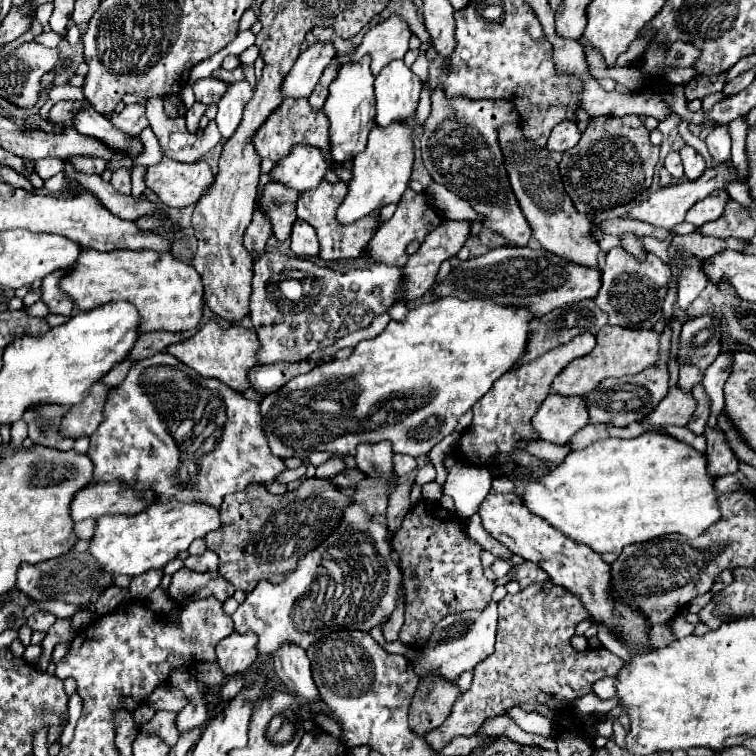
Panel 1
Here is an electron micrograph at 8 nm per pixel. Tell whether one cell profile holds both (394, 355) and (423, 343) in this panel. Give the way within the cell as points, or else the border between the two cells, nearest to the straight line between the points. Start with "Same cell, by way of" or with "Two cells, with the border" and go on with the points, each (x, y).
Same cell, by way of (410, 355)

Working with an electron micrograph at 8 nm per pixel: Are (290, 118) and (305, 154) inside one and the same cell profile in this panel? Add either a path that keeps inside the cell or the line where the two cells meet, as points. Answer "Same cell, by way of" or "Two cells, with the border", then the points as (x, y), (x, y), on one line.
Two cells, with the border (275, 162), (282, 160), (282, 157), (288, 155), (290, 149), (297, 144), (313, 145), (318, 149), (329, 150)

